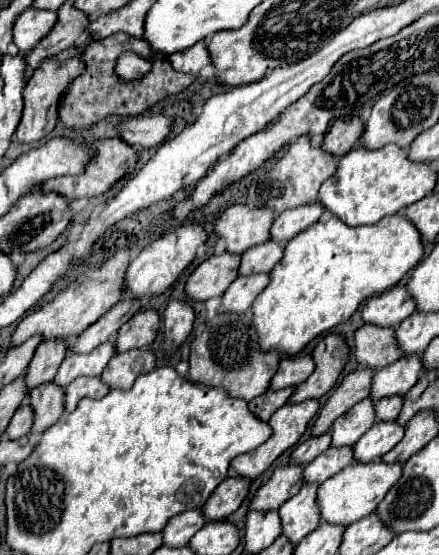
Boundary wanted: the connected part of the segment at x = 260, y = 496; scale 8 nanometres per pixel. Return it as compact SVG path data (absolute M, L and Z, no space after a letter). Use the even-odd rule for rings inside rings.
M283 466L273 472L273 476L255 492L249 512L269 512L277 510L287 498L295 496L303 486L303 468L301 466Z

